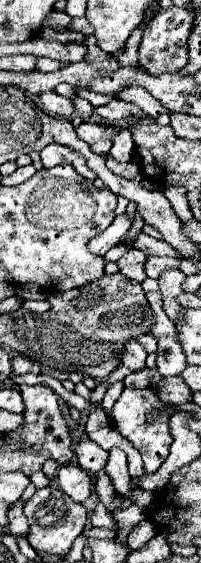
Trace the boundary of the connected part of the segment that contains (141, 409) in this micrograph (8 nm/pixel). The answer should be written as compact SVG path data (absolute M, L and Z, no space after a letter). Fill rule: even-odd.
M125 388L119 396L119 400L115 402L113 410L111 410L111 422L113 428L127 438L143 456L143 468L147 474L153 474L159 470L159 466L165 462L165 458L169 456L169 446L173 442L171 436L171 428L169 428L169 418L171 412L175 410L173 404L165 404L157 398L153 388ZM157 412L165 412L165 414L157 414Z

